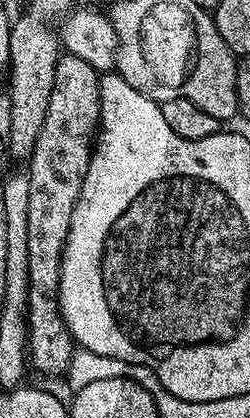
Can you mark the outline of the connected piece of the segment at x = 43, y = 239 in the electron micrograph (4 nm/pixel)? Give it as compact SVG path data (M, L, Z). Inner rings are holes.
M61 54L54 69L54 89L50 89L50 106L46 109L46 121L38 141L27 160L26 174L30 181L30 209L26 225L26 247L30 249L28 270L28 361L31 370L41 371L44 377L60 377L70 365L74 340L60 312L60 262L64 256L66 237L70 233L70 217L80 196L86 169L92 160L94 136L100 125L100 101L102 98L102 75L95 71L82 57Z

